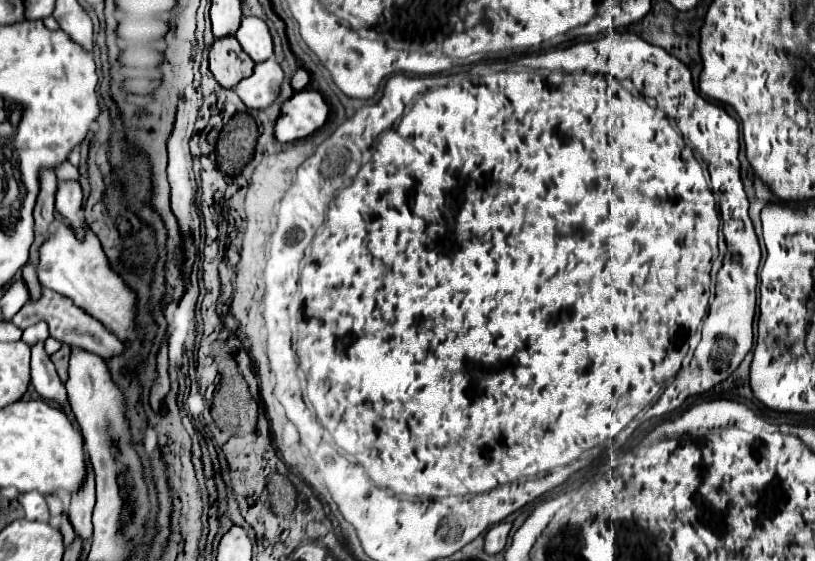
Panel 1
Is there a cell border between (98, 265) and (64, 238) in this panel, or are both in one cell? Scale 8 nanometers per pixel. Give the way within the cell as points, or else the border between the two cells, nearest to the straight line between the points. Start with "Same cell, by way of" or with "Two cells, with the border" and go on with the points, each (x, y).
Same cell, by way of (84, 252)

